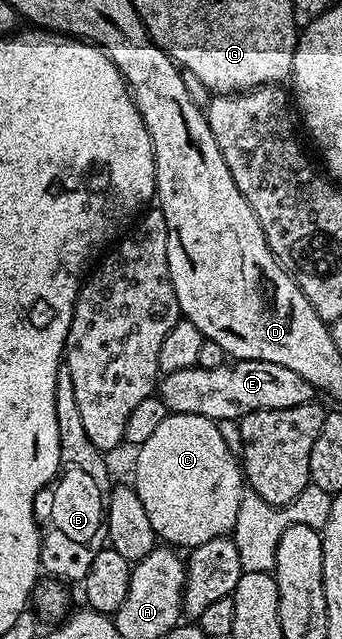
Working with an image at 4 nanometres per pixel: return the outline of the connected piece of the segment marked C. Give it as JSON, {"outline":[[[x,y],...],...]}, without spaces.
{"outline":[[[168,413],[149,441],[138,444],[137,451],[133,486],[145,505],[149,525],[164,544],[190,549],[234,532],[245,480],[240,460],[225,445],[216,420]]]}

